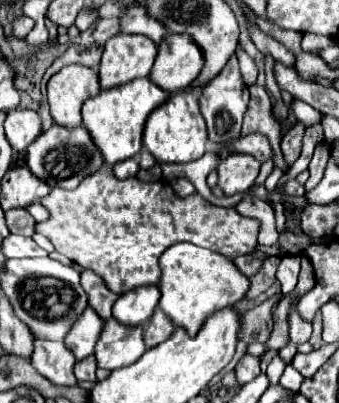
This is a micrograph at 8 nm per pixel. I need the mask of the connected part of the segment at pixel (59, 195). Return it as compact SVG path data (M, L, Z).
M102 166L94 176L86 176L74 190L52 188L40 204L50 212L50 218L38 222L36 232L44 234L74 264L98 274L114 294L124 294L144 284L158 284L158 258L176 242L192 242L230 260L250 254L258 244L260 222L238 214L236 208L208 204L200 194L180 198L166 180L118 180L110 166Z

